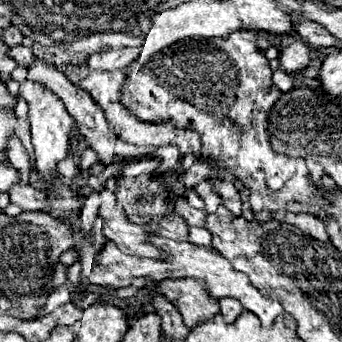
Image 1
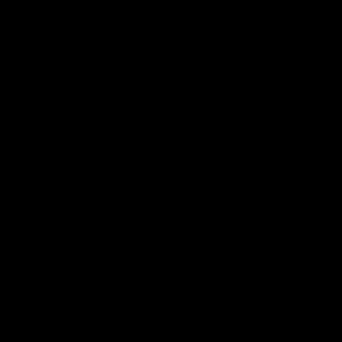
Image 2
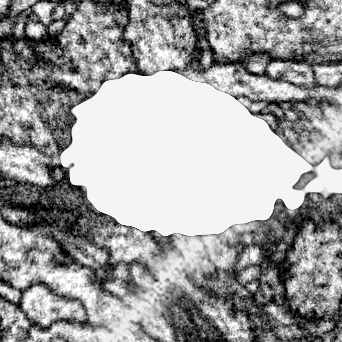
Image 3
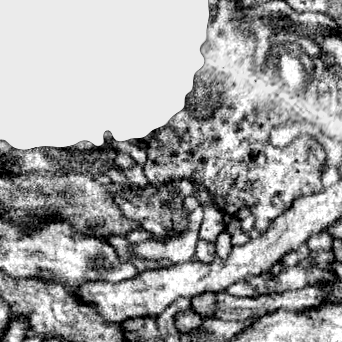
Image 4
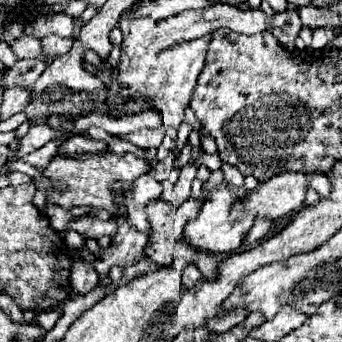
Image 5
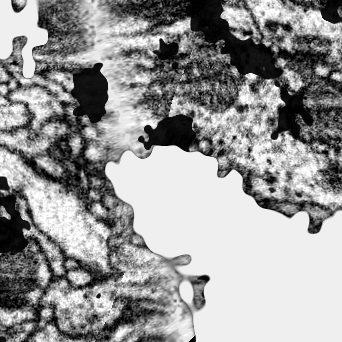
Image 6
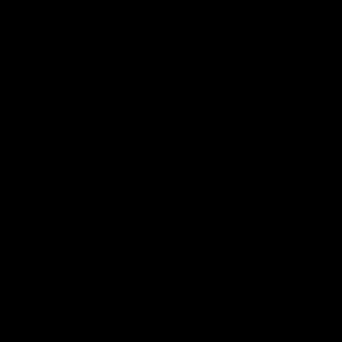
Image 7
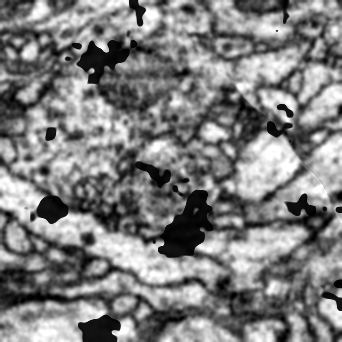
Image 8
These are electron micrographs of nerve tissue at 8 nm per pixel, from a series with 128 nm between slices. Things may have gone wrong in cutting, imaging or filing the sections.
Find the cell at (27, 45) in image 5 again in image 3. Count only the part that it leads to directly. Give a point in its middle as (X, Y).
(328, 76)

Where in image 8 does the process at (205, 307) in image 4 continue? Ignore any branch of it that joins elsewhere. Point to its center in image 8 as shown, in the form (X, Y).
(123, 304)

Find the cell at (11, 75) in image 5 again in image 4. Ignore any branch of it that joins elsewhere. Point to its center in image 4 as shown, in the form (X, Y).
(232, 43)

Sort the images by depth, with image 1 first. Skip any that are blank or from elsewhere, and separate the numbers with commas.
1, 6, 8, 4, 3, 5

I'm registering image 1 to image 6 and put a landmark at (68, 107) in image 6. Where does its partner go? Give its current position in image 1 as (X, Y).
(68, 96)

